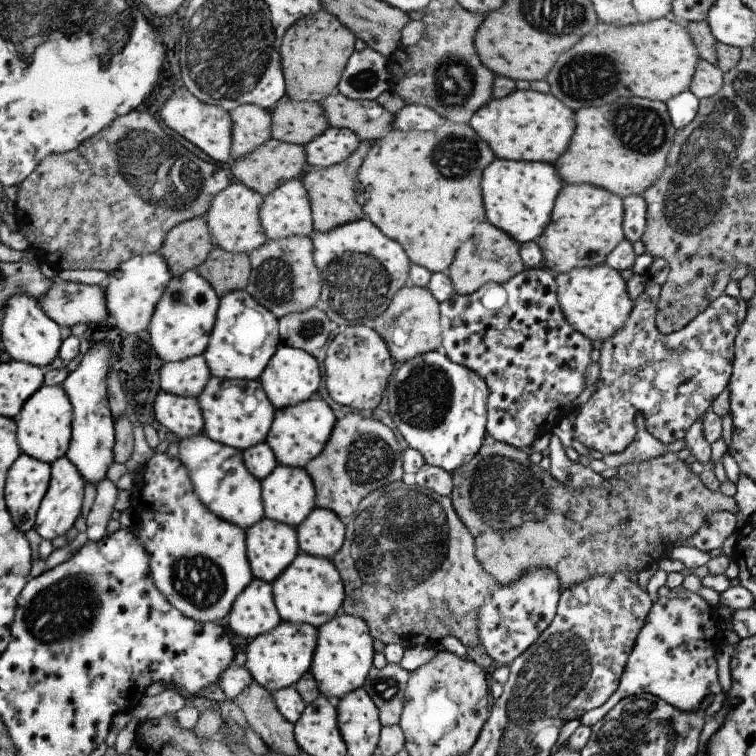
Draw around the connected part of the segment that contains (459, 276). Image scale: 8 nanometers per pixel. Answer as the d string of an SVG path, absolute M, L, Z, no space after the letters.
M485 221L475 226L475 232L471 234L471 238L467 238L467 242L463 242L455 250L451 266L445 273L449 276L456 295L469 295L486 284L504 284L523 270L524 265L519 256L518 243Z

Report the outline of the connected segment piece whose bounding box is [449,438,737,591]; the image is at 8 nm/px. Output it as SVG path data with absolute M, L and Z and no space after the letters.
M487 438L487 442L483 442L483 445L479 448L478 454L475 454L473 458L450 474L453 490L449 498L453 511L473 538L475 559L479 562L483 571L487 572L499 586L507 586L507 582L515 582L515 579L519 578L523 572L537 570L539 566L547 566L549 570L555 570L560 591L569 586L575 586L579 582L585 582L589 578L595 578L595 576L606 575L611 577L613 574L625 574L630 582L636 583L636 575L640 571L655 566L659 561L667 558L679 542L687 542L687 538L691 538L699 530L699 526L702 526L703 518L707 518L707 514L728 511L735 515L737 512L737 506L732 497L723 496L719 491L709 491L701 483L699 476L691 472L689 465L685 464L683 460L677 459L676 454L671 451L645 462L621 464L617 466L615 476L602 479L599 486L587 486L583 490L573 490L573 488L565 486L563 482L558 482L549 474L549 470L543 470L538 464L532 464L528 460L528 456L529 450L515 449L515 446L508 446L505 442L491 442L491 438Z

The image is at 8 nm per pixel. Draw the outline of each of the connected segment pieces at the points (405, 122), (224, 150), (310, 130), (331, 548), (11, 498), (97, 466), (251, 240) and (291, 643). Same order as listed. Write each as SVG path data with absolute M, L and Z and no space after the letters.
M405 105L394 113L392 131L429 131L441 124L445 124L445 118L441 118L433 108Z
M181 86L175 88L173 94L159 108L159 116L165 126L197 147L201 152L211 158L212 162L225 163L229 160L231 140L230 114L219 106L207 105L200 102Z
M285 95L270 112L270 118L270 139L301 146L328 127L323 108L317 102L291 102Z
M317 507L295 531L299 552L327 559L339 551L345 539L342 520L331 510Z
M21 454L18 458L15 458L15 461L11 464L11 467L6 473L3 500L9 518L11 518L11 522L14 523L16 530L24 533L33 529L34 517L47 491L49 480L50 465L40 462L35 458Z
M100 340L89 343L77 366L60 384L69 403L72 404L72 432L64 456L77 468L85 483L93 485L106 478L105 472L113 462L114 429L106 388L107 372L111 369L109 358L109 342Z
M236 182L229 184L211 200L211 204L205 213L205 224L213 244L229 253L251 253L251 250L263 246L266 242L265 234L259 225L259 206L263 202L262 197Z
M281 621L273 630L249 640L244 666L252 680L267 692L274 692L294 685L311 668L316 642L317 630L313 626Z

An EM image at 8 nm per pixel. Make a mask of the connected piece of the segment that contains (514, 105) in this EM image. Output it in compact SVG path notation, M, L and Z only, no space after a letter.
M513 90L503 98L492 98L483 104L466 123L487 146L496 159L505 161L537 161L555 164L555 160L567 150L575 132L575 118L550 93L533 90Z

